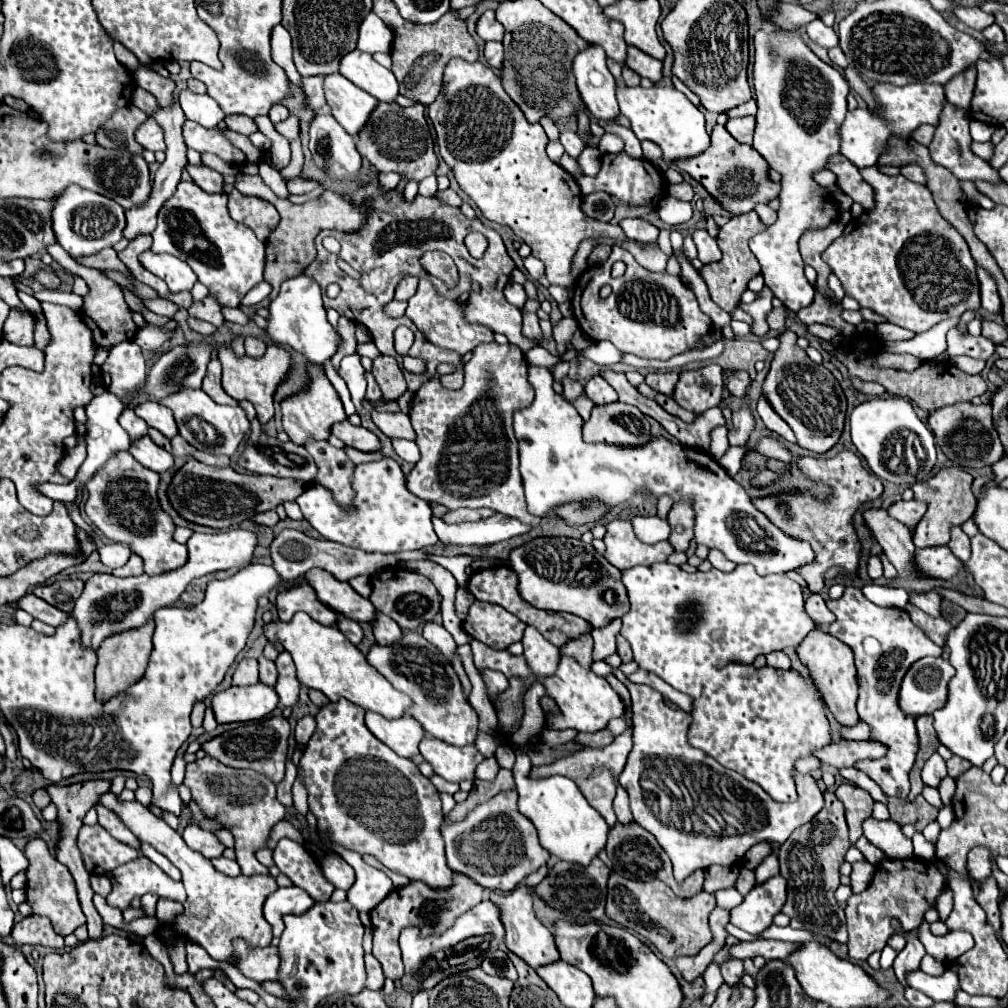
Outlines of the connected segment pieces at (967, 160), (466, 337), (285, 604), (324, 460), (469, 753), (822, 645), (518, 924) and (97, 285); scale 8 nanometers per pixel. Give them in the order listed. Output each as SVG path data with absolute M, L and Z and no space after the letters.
M945 103L943 107L943 115L939 119L935 137L929 145L929 153L933 157L933 161L937 165L943 165L945 169L949 169L957 179L971 179L971 181L987 181L991 185L1003 185L1003 179L999 177L999 171L995 167L991 167L991 163L987 163L985 159L977 157L971 151L971 137L969 137L969 117L965 115L965 111L959 111L955 107L951 107L949 103Z
M421 279L419 287L417 287L417 293L409 299L407 317L415 323L415 327L421 331L421 335L429 343L433 343L433 345L437 345L441 349L449 349L449 351L455 351L459 355L465 355L475 345L479 345L479 343L483 343L487 339L493 339L493 333L487 331L485 327L467 323L461 317L461 303L463 303L463 299L467 299L467 293L463 293L459 299L443 299L443 297L437 295L437 291L433 289L433 285L427 279Z
M301 583L299 587L291 589L291 591L281 591L277 595L277 611L279 611L279 619L283 623L287 623L293 613L297 611L305 611L309 617L313 617L319 623L325 625L335 625L337 623L337 613L333 609L329 609L327 605L323 605L313 587L307 583Z
M307 439L307 451L313 455L319 471L315 481L331 487L339 503L351 503L351 471L353 463L343 449L335 449L329 441Z
M425 737L423 743L419 743L419 751L433 771L451 783L475 781L475 767L485 759L475 745L455 747L435 737Z
M817 627L817 631L811 631L811 635L803 639L803 643L797 647L797 653L799 653L799 659L809 667L811 679L819 683L819 691L823 691L825 703L829 711L833 713L833 717L845 727L857 725L859 721L859 715L857 715L859 681L857 681L857 667L855 667L851 647L847 647L843 641L835 639L833 635L823 633L823 629Z
M519 885L515 891L511 891L509 895L497 895L491 893L489 895L491 901L497 901L499 907L503 907L503 925L505 925L505 945L509 951L513 951L517 957L521 957L527 965L531 965L533 969L539 969L543 965L549 963L557 963L561 959L557 945L555 945L555 937L553 933L535 917L533 913L533 903L531 903L531 887L527 885Z
M57 243L51 245L49 249L49 255L57 261L57 263L71 263L67 269L73 273L73 275L79 275L87 281L89 285L89 295L85 297L85 303L83 303L83 309L81 309L81 315L83 315L83 321L91 327L93 331L93 339L95 339L95 345L97 347L105 347L109 349L111 347L111 337L99 337L99 331L101 335L111 335L111 333L123 333L127 339L133 339L135 331L137 331L137 325L135 321L131 319L131 311L123 299L123 289L119 283L115 283L113 279L109 279L103 271L99 269L91 269L91 267L85 267L85 265L79 265L71 255L67 255Z

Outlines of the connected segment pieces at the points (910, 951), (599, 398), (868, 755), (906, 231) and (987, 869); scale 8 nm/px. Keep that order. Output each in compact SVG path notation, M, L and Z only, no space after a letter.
M891 919L891 925L897 933L901 933L905 939L907 939L907 945L905 949L897 955L895 963L893 963L893 969L895 969L895 975L897 979L903 983L903 973L907 971L913 971L913 969L919 969L919 963L925 955L925 947L923 943L913 935L913 931L903 931L903 927L899 925L899 919Z
M591 377L585 385L585 393L587 397L599 405L599 403L611 403L611 401L617 401L617 391L603 379L603 377Z
M839 741L819 751L819 759L837 769L843 769L855 767L855 763L863 759L879 759L885 751L887 747L879 741Z
M877 165L859 169L861 177L873 187L875 191L875 209L865 211L859 219L853 219L843 235L835 239L823 253L823 261L831 267L831 271L841 281L845 295L853 297L859 307L867 307L889 323L905 327L913 333L929 331L933 325L961 317L965 311L977 311L981 307L981 291L979 291L979 277L977 265L969 253L965 239L947 223L933 201L931 191L925 185L913 183L903 175L889 177L879 171Z
M975 847L969 851L967 857L967 869L969 875L975 879L985 879L991 875L991 853L985 847Z

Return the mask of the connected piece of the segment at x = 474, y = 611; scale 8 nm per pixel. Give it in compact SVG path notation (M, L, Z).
M475 601L469 607L469 615L463 621L463 629L469 637L479 639L491 649L507 649L511 643L521 641L525 623L515 619L507 609L493 603Z

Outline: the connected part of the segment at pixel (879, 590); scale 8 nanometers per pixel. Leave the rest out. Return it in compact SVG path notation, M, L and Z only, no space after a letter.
M869 583L863 587L863 595L879 607L897 607L904 609L909 601L909 593L899 587L885 587L877 583Z

